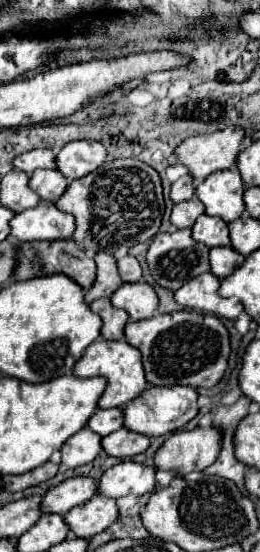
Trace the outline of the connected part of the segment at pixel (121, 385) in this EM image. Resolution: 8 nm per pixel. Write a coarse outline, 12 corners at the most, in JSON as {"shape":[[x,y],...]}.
{"shape":[[99,339],[75,377],[107,377],[101,409],[123,407],[149,385],[141,351]]}

